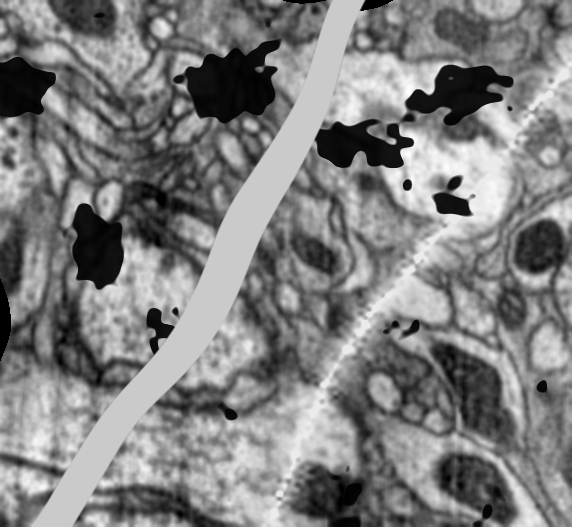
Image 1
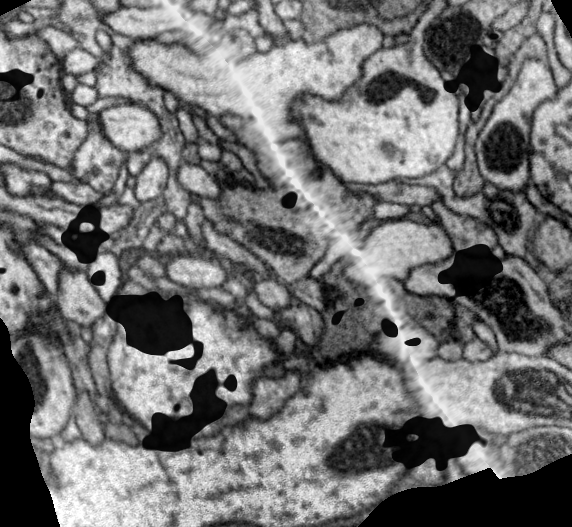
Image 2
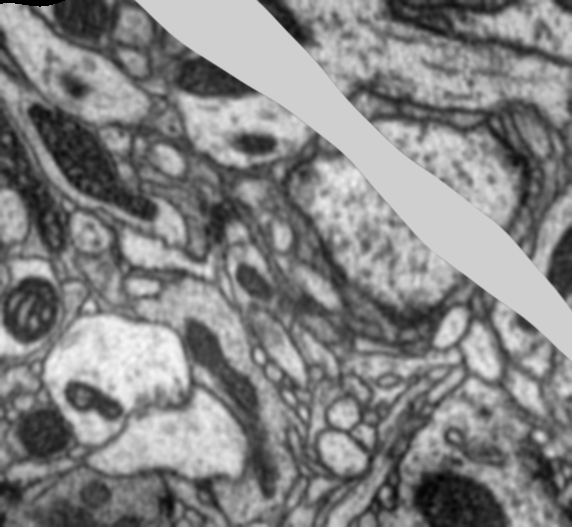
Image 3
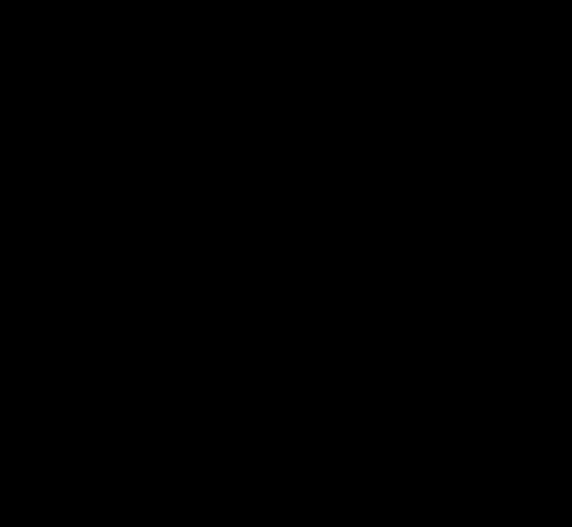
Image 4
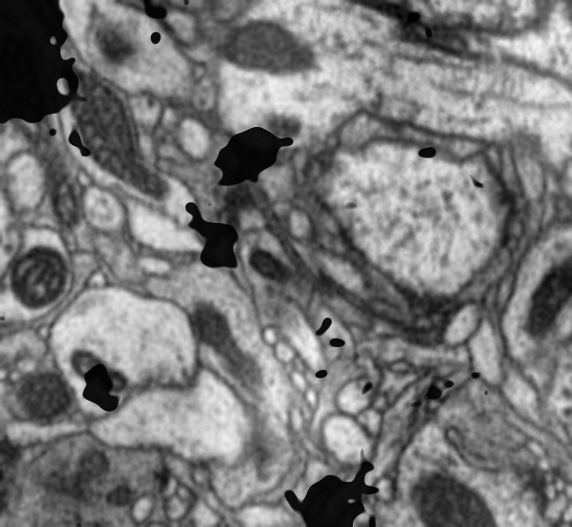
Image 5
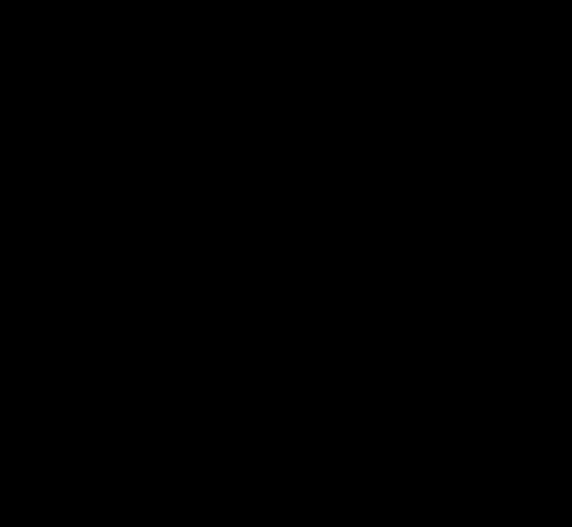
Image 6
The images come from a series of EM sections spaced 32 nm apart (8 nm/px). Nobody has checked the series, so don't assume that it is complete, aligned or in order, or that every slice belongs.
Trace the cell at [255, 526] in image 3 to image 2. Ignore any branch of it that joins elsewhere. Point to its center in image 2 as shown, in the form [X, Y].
[147, 22]

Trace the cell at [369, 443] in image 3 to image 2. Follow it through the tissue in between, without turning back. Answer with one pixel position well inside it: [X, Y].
[137, 159]

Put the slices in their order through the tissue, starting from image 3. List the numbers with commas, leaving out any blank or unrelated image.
3, 5, 1, 2

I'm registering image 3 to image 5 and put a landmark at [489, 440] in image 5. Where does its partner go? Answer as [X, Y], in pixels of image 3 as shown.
[492, 435]

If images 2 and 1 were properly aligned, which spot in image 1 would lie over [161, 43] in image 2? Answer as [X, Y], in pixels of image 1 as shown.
[247, 7]

